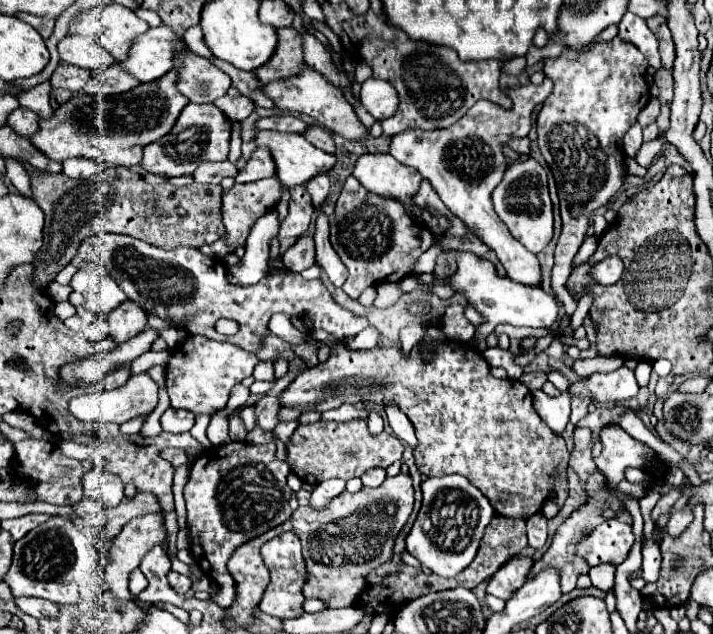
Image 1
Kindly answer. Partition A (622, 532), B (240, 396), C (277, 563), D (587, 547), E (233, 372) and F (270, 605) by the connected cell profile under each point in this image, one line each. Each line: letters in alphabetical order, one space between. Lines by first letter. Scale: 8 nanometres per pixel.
A D
B
C F
E

